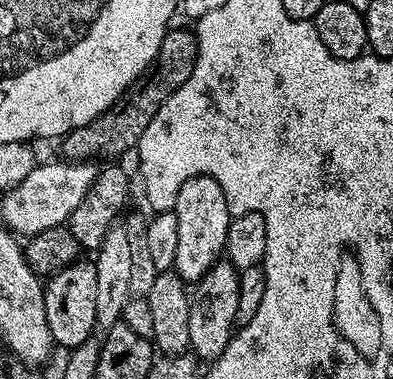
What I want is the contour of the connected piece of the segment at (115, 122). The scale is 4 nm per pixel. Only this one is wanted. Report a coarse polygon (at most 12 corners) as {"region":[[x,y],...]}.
{"region":[[166,30],[147,69],[59,146],[69,161],[136,148],[159,105],[191,77],[192,30]]}

